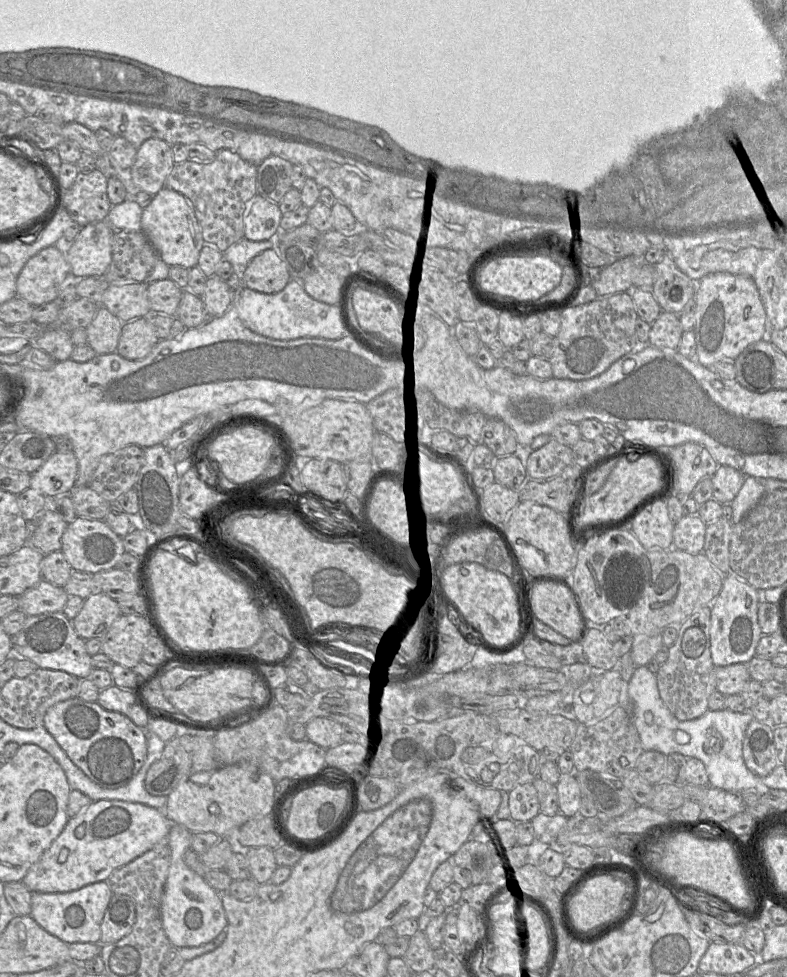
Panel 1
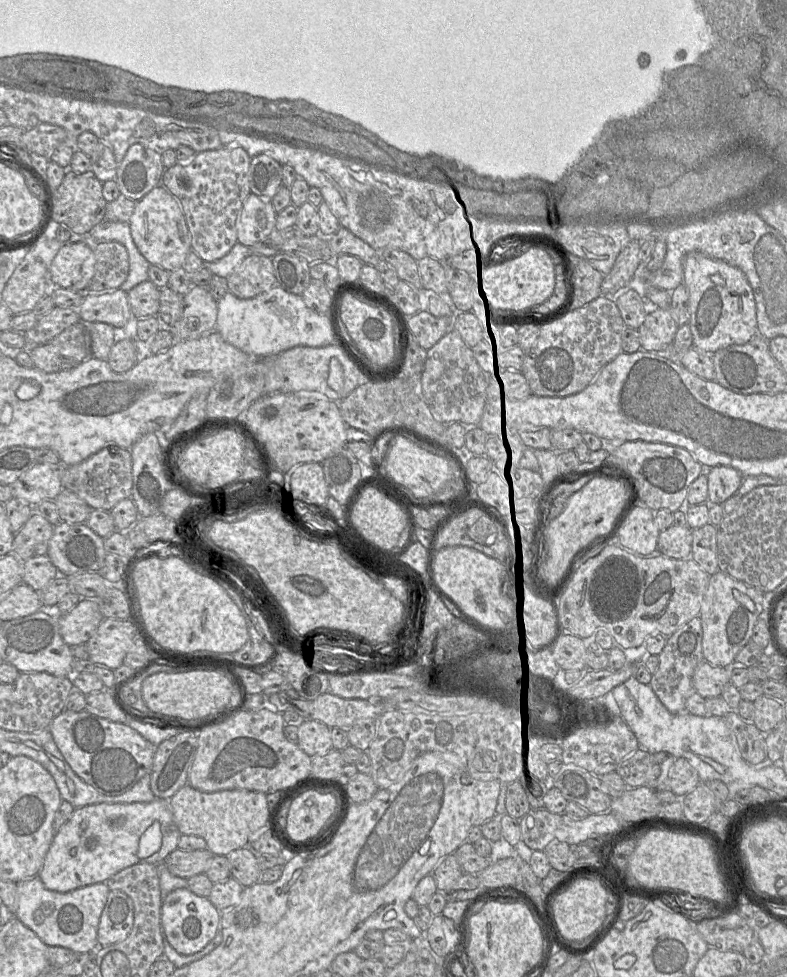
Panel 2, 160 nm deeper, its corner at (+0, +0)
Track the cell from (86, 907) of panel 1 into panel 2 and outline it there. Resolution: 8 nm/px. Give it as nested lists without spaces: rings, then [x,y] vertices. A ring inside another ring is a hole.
[[[37,876],[18,882],[17,889],[18,907],[15,917],[47,946],[61,946],[78,954],[92,953],[97,949],[100,917],[110,892],[105,882],[61,893],[47,889]]]

